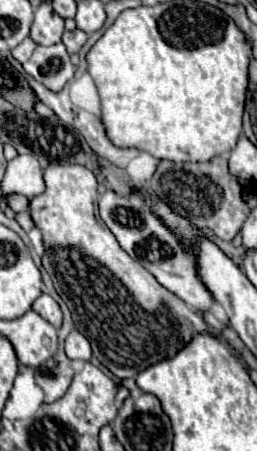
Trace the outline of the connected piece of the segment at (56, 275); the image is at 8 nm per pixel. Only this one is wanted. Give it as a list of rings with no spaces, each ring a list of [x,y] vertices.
[[[48,165],[44,169],[46,191],[30,201],[30,215],[36,227],[44,235],[44,247],[48,255],[42,257],[42,265],[48,271],[56,293],[68,305],[76,329],[90,341],[94,357],[108,367],[116,377],[136,377],[140,371],[174,357],[196,335],[208,333],[220,337],[208,327],[204,317],[192,311],[182,299],[164,289],[152,273],[138,265],[116,241],[110,229],[98,219],[96,209],[96,177],[82,165]]]

